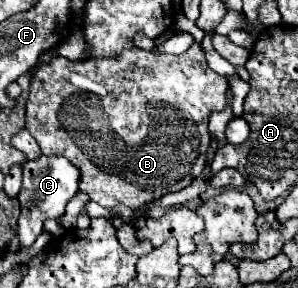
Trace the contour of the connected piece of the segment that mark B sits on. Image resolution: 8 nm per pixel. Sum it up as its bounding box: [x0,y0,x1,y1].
[26,30,228,208]

